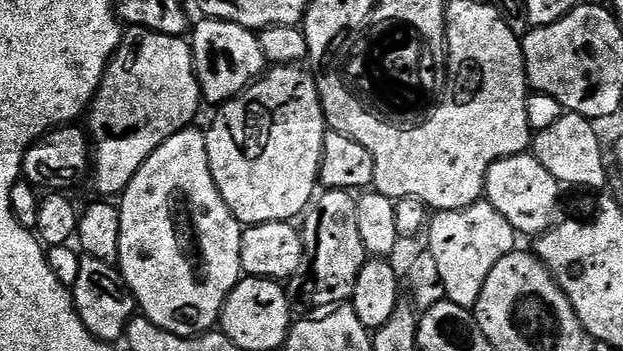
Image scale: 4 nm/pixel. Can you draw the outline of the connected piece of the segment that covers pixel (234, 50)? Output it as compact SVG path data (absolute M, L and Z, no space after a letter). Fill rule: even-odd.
M203 18L200 21L195 33L193 28L189 36L195 77L202 99L214 106L222 106L240 96L264 75L265 61L261 54L261 42L252 29L242 28L228 20Z

